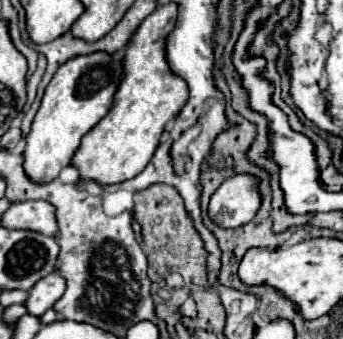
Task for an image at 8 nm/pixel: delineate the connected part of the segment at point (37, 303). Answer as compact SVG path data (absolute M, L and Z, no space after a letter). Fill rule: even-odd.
M58 272L44 276L40 282L36 282L36 286L32 286L32 290L24 302L28 314L42 316L48 308L54 306L54 302L64 294L64 290L66 290L66 282L62 280L62 276Z

